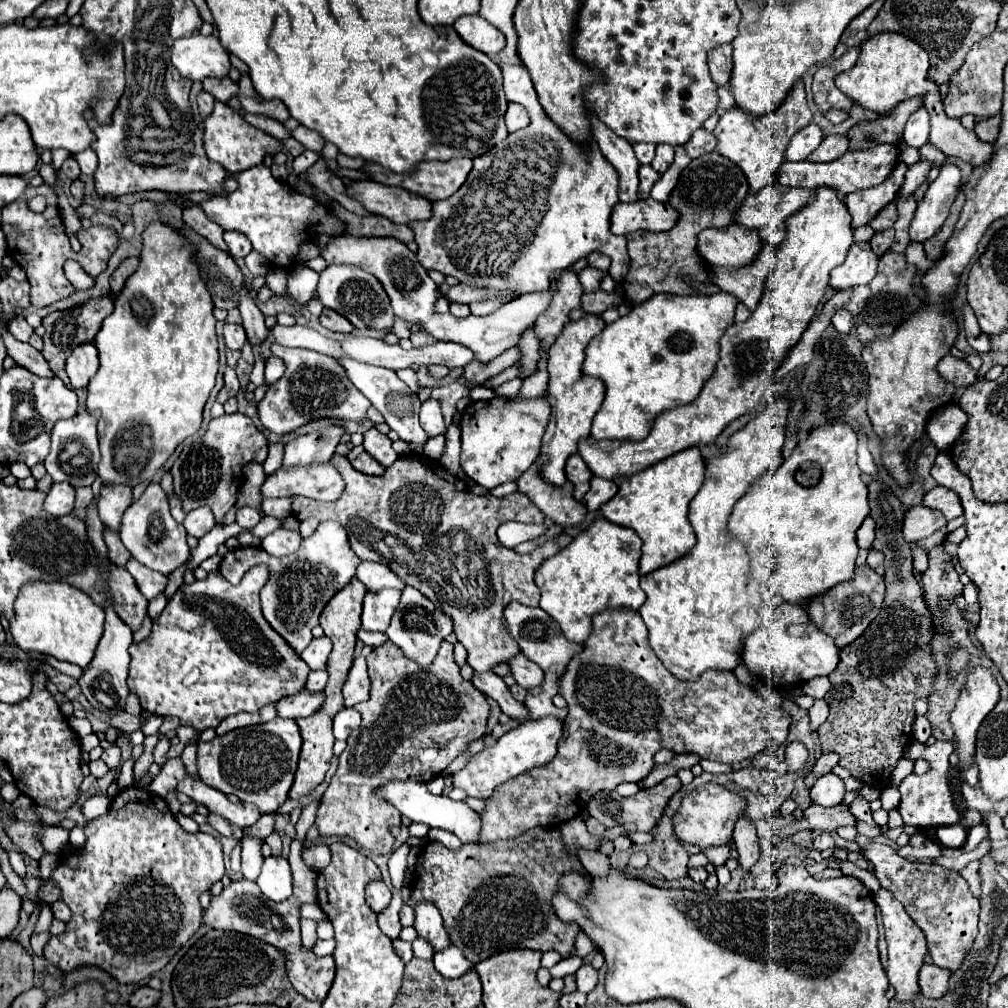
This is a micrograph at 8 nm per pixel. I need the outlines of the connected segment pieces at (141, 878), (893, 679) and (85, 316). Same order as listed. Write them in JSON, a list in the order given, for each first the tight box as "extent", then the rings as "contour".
[{"extent":[45,786,225,984],"contour":[[[131,786],[123,792],[119,792],[109,808],[107,814],[91,820],[87,826],[85,826],[85,836],[87,836],[87,842],[83,848],[71,848],[67,854],[59,854],[59,866],[55,868],[55,872],[51,874],[51,882],[55,886],[61,888],[63,892],[63,902],[71,908],[73,912],[73,918],[71,922],[67,922],[67,932],[65,936],[75,936],[75,944],[73,946],[67,946],[65,942],[61,942],[59,936],[53,936],[47,946],[45,946],[45,958],[55,966],[59,968],[61,972],[73,972],[75,968],[79,966],[97,966],[101,970],[105,970],[107,974],[111,974],[119,984],[125,984],[125,982],[141,982],[145,978],[149,978],[151,974],[155,974],[157,970],[161,970],[173,956],[175,952],[197,932],[197,928],[201,926],[201,918],[203,918],[203,908],[199,904],[199,896],[209,888],[213,886],[217,880],[223,878],[225,874],[225,866],[223,866],[223,848],[221,848],[221,842],[217,838],[213,838],[211,834],[203,834],[203,832],[197,832],[197,834],[189,834],[185,832],[173,818],[169,806],[165,804],[163,798],[159,798],[157,794],[149,792],[149,790],[141,790],[137,786]]]},{"extent":[817,480,937,788],"contour":[[[873,480],[869,484],[869,508],[871,518],[877,522],[875,542],[873,548],[883,552],[885,556],[885,602],[883,610],[879,610],[879,618],[871,622],[871,626],[855,640],[851,646],[845,646],[839,652],[839,666],[831,672],[831,690],[825,694],[825,702],[829,704],[829,718],[817,730],[821,752],[837,752],[841,756],[839,766],[847,768],[853,778],[865,782],[873,788],[887,788],[891,784],[891,772],[899,758],[905,756],[905,750],[913,744],[913,720],[915,720],[915,700],[927,698],[933,692],[933,684],[937,678],[937,664],[933,660],[933,616],[923,600],[921,586],[913,574],[911,564],[911,548],[909,542],[903,538],[901,526],[905,508],[897,500],[887,486]]]},{"extent":[43,298,113,372],"contour":[[[99,298],[99,300],[89,300],[79,308],[73,310],[63,310],[63,312],[51,312],[49,316],[43,318],[45,326],[45,336],[43,336],[43,358],[49,362],[53,372],[59,372],[65,368],[65,360],[71,354],[71,350],[79,344],[93,342],[97,336],[103,320],[113,312],[113,300],[111,298]]]}]

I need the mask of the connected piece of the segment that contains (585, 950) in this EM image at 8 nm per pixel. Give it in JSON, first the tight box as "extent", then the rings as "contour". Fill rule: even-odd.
{"extent":[573,932,595,958],"contour":[[[579,932],[577,934],[577,940],[575,940],[575,946],[573,946],[573,956],[583,958],[583,956],[587,956],[593,950],[595,950],[595,946],[591,946],[591,942],[583,936],[583,932]]]}

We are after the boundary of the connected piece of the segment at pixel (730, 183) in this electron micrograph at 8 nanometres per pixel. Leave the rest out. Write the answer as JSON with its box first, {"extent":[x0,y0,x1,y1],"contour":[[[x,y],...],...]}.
{"extent":[623,150,749,304],"contour":[[[717,150],[695,158],[681,174],[679,184],[671,192],[669,204],[681,214],[669,232],[631,232],[627,234],[627,250],[631,256],[629,276],[623,280],[625,296],[631,304],[645,302],[653,294],[697,294],[681,276],[709,284],[705,260],[697,252],[697,234],[705,228],[721,228],[733,222],[733,214],[749,192],[747,178],[739,166],[723,158]]]}

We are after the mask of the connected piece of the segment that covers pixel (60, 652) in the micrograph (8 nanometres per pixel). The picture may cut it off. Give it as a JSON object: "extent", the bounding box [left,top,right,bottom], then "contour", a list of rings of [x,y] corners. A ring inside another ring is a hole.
{"extent":[9,582,105,668],"contour":[[[25,582],[19,590],[19,596],[15,600],[15,618],[9,620],[9,632],[15,640],[15,644],[25,652],[41,652],[55,656],[57,660],[65,660],[71,664],[77,664],[85,668],[91,658],[95,656],[95,646],[99,644],[99,638],[103,634],[105,624],[105,612],[99,604],[95,604],[87,594],[73,588],[65,582]]]}

